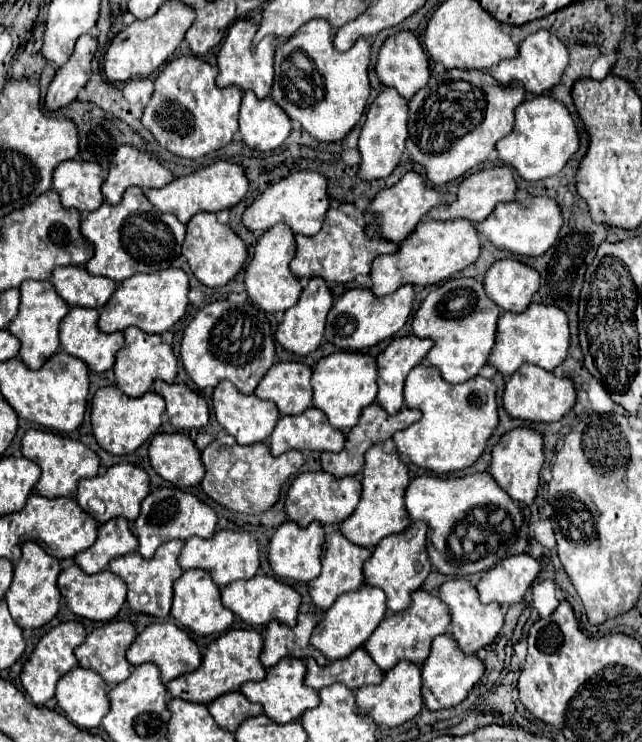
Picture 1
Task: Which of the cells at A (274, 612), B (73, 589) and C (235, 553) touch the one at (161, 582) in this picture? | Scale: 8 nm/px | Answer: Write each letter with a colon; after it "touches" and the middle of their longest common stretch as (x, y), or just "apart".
A: apart
B: touches (122, 581)
C: touches (178, 556)

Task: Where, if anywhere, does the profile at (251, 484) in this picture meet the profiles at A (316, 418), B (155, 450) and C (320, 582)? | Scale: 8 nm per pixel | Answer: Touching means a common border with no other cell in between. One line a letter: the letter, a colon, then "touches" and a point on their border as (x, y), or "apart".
A: touches (282, 453)
B: touches (203, 466)
C: apart

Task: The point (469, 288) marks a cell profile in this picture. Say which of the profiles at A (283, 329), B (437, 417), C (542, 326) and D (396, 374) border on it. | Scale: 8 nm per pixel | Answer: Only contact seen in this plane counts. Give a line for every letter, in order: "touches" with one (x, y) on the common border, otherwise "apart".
A: apart
B: touches (444, 378)
C: touches (495, 337)
D: touches (423, 337)

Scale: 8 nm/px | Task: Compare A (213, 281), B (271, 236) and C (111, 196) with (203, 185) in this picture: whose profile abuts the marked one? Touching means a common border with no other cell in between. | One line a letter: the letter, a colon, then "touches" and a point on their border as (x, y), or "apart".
A: touches (197, 213)
B: apart
C: touches (161, 187)

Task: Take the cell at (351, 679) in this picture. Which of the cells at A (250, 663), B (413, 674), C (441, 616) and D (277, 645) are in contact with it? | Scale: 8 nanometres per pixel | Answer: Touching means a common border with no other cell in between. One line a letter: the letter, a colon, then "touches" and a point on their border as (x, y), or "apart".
A: apart
B: touches (371, 684)
C: touches (372, 660)
D: touches (316, 661)

